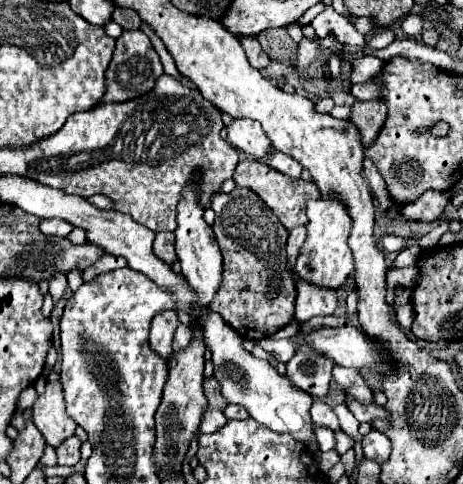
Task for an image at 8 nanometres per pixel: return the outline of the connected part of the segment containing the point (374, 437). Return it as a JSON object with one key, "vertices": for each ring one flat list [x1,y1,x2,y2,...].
{"vertices":[[372,430,362,438,364,456,376,462,386,462,390,458,390,440,386,434]]}

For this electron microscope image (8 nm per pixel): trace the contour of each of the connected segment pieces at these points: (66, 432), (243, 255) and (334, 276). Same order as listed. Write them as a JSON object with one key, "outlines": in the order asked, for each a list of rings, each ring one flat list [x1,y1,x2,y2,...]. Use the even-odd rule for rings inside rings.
{"outlines":[[[48,382,46,392,34,402,34,424,50,446,58,446,74,436,76,422,66,414,66,402,60,382]],[[236,186,230,194,216,192,212,196,212,208,216,212,212,228,222,250,224,272,210,308,218,312,242,338,268,338,294,318,296,286,292,272,286,268,284,252,288,230,262,198,244,186]],[[332,194,332,196,320,196,316,200,308,200,308,238,300,250,300,256,294,264,294,272,318,286,328,288,340,288,346,278,354,272,354,256,348,246,350,230,352,230,352,218,346,210,344,202]]]}

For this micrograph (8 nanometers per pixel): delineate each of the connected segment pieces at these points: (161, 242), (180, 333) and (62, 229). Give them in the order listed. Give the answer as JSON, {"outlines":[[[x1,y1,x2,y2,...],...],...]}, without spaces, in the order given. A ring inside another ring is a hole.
{"outlines":[[[158,232,154,240,154,254,162,258,166,264,172,264,176,260,174,252,174,234,172,232]],[[180,324,178,330,176,330,176,334,174,334,174,342,172,342,174,352,184,350,190,342,192,342,192,328,188,324]],[[58,218,42,222,42,230,46,234,54,234,54,236,68,236,72,232,72,228,74,226,70,222,64,222,64,220,58,220]]]}

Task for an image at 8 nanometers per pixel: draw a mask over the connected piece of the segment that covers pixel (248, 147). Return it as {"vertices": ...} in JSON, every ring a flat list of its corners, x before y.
{"vertices":[[234,118,232,124,226,126,228,140,232,146,244,150,254,158,266,158,270,152,270,140,266,138,260,122,250,118]]}

